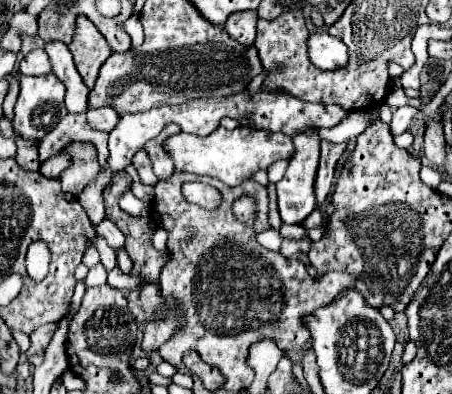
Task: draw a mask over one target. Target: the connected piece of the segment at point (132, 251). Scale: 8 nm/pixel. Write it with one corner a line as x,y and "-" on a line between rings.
121,172
113,179
111,187
105,189
105,217
111,219
127,237
127,253
133,259
133,273
141,273
143,275
143,283
147,283
147,281
155,281
157,283
159,281
159,273
161,273
161,269
163,269
163,265
167,263
169,257
167,257
167,253
159,253
151,243
151,239
153,239
153,219
139,221
137,217
131,217
131,215
127,215
125,211
119,209
117,199
129,189
127,181
129,181
129,177
124,172

